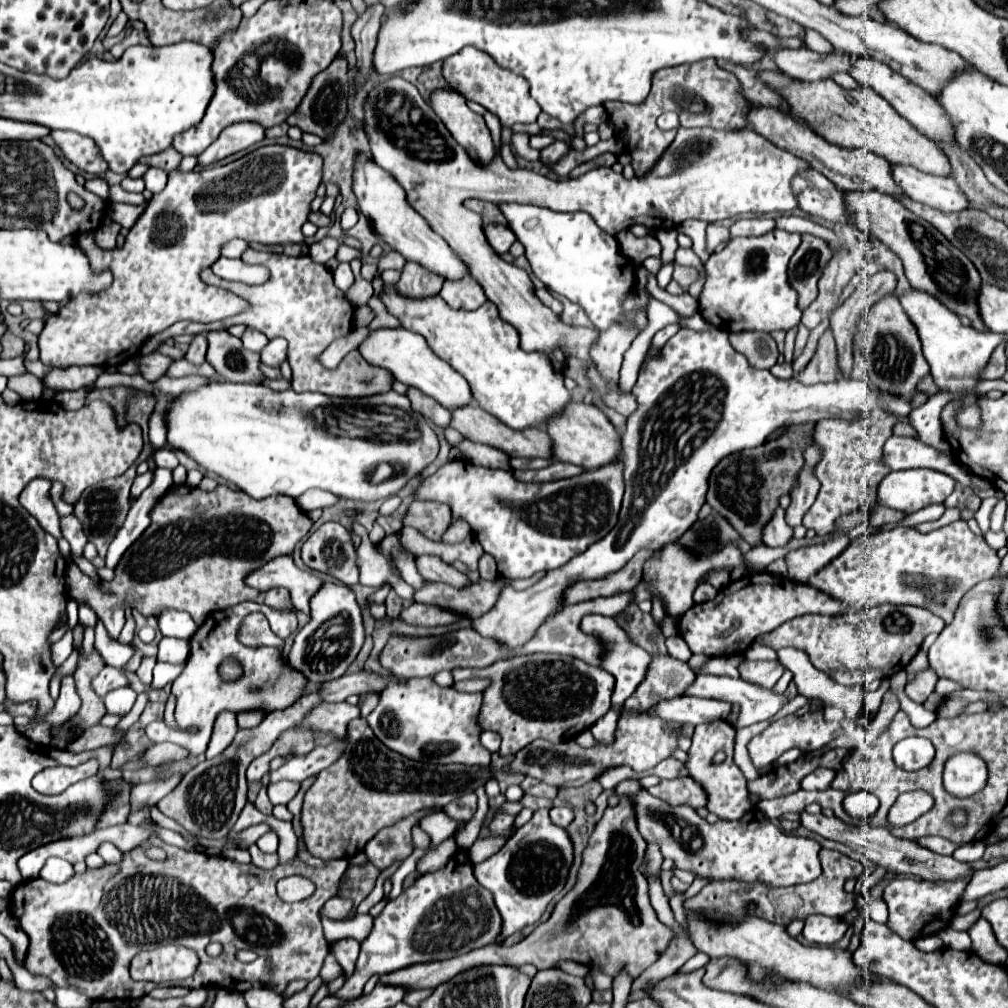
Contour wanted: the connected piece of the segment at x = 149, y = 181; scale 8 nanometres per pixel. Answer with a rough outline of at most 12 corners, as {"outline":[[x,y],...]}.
{"outline":[[150,167],[144,173],[146,189],[158,193],[166,185],[166,171]]}

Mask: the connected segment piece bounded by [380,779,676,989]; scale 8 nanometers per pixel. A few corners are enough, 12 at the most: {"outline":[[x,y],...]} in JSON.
{"outline":[[616,787],[550,919],[380,981],[428,989],[480,965],[560,961],[636,979],[676,937],[640,873],[646,841]]}

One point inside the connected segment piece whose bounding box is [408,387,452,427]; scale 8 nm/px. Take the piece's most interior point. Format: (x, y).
(422, 403)

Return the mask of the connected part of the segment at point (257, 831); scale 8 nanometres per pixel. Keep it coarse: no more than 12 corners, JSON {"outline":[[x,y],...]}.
{"outline":[[270,825],[248,827],[242,833],[230,833],[238,839],[242,849],[248,849],[264,833],[272,831]]}

